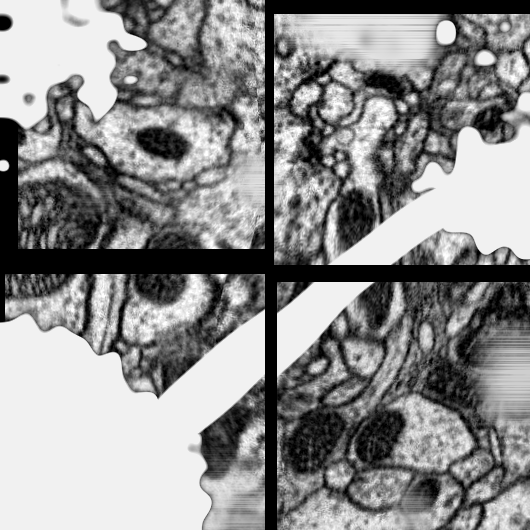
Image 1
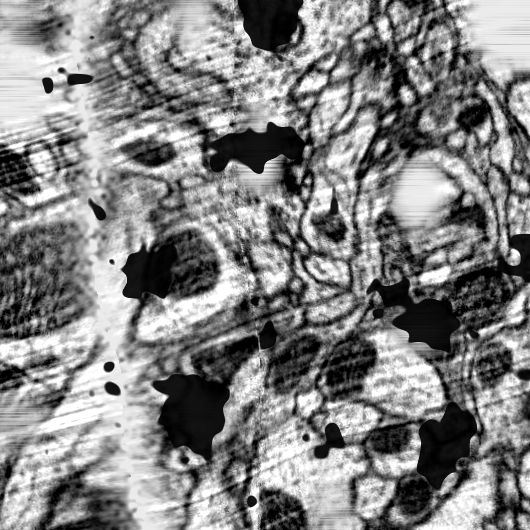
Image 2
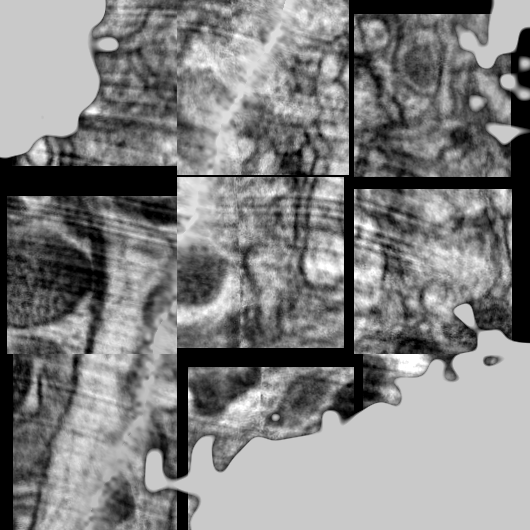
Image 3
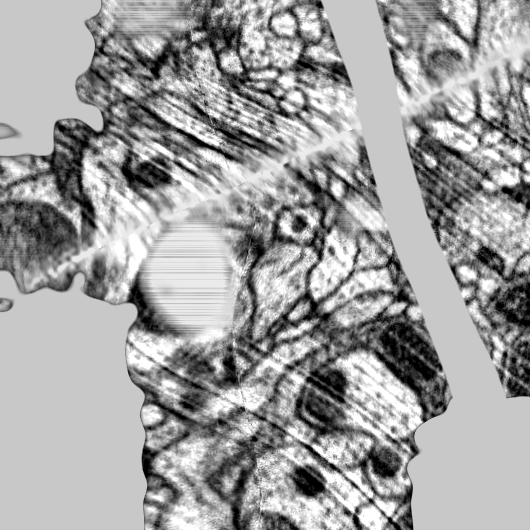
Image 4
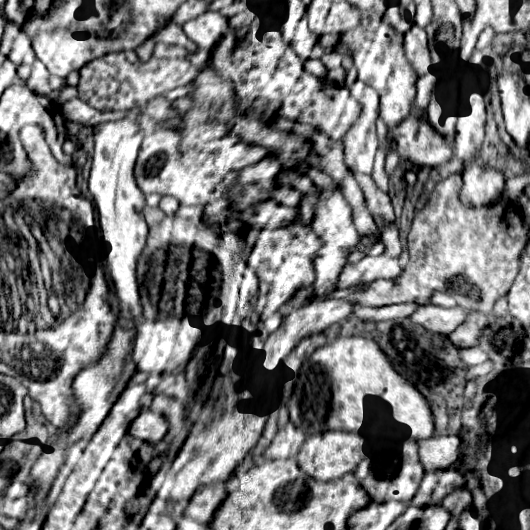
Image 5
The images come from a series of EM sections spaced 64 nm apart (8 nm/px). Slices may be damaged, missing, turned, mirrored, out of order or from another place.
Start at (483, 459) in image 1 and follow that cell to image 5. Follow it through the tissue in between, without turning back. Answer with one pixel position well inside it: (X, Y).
(440, 453)

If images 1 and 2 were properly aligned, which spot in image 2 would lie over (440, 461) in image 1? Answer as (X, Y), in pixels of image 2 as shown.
(415, 406)

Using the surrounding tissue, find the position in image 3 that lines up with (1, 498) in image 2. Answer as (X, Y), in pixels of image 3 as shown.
(38, 499)

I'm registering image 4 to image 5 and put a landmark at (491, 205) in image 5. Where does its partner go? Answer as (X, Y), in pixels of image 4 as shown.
(514, 183)

